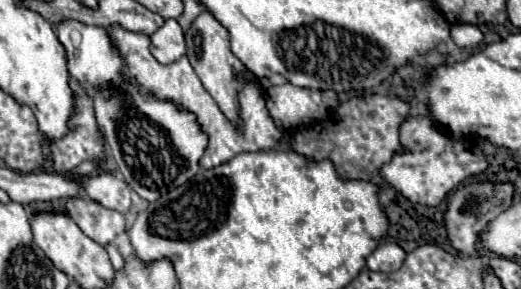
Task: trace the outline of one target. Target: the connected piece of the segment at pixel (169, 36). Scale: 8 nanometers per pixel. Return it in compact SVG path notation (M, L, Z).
M165 19L161 29L151 35L151 53L159 63L173 63L185 55L185 39L177 21Z

